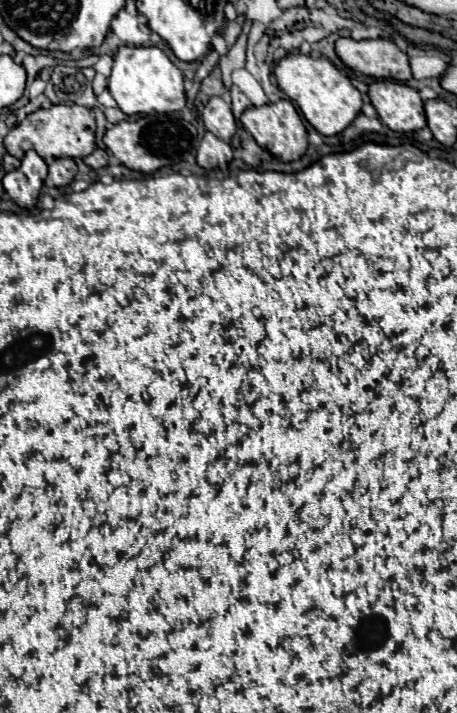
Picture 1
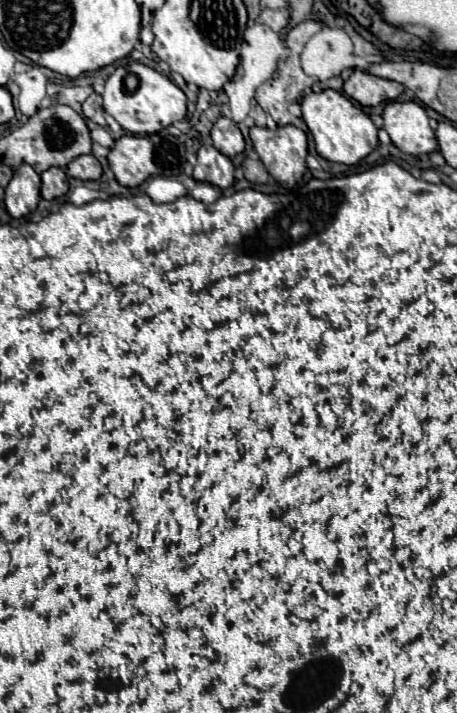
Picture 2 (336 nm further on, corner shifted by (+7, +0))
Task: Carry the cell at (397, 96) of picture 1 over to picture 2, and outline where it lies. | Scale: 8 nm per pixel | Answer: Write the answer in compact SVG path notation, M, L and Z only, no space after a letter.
M387 102L383 108L383 128L405 154L421 156L437 148L429 116L417 102Z

